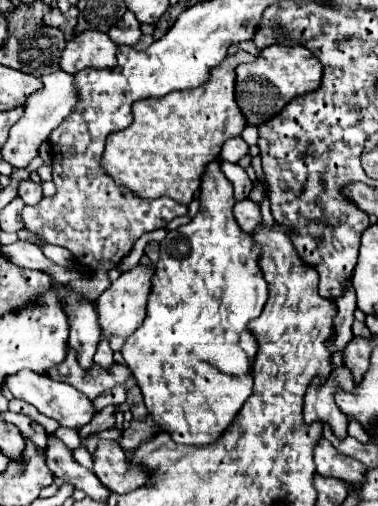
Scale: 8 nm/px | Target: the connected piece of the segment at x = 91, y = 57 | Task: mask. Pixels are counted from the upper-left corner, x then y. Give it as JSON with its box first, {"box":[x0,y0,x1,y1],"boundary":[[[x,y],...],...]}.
{"box":[60,32,118,74],"boundary":[[[82,32],[66,42],[60,56],[60,68],[76,74],[88,66],[92,68],[112,68],[116,64],[118,46],[104,32]]]}

